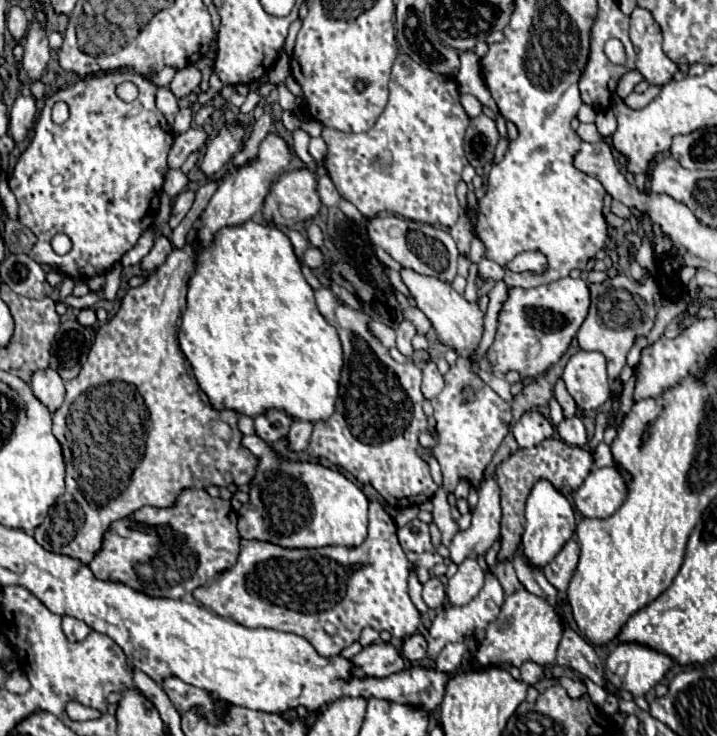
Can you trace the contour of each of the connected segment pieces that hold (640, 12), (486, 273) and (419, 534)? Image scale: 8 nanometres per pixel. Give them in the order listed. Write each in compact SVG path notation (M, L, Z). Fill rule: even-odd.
M636 7L630 15L630 39L634 43L634 49L636 49L636 69L638 73L650 83L650 85L666 85L674 79L674 75L678 73L678 65L668 59L668 55L662 51L662 33L660 33L660 27L656 25L656 21L652 19L652 15L646 11L646 9L640 9Z
M482 259L482 261L478 263L478 275L480 275L482 279L492 277L494 281L500 281L500 279L504 277L504 269L502 269L498 263L494 263L492 259Z
M420 519L410 521L402 529L398 529L398 539L404 551L414 551L414 553L424 553L424 551L434 551L430 543L430 533L428 525L422 523Z

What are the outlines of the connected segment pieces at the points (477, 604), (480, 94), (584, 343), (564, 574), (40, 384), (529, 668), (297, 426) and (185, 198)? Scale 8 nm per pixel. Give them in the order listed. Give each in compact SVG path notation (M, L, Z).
M488 573L486 583L476 599L472 599L464 607L454 607L454 605L444 607L436 615L436 619L432 621L432 627L428 631L428 657L436 659L436 655L442 651L442 647L450 641L468 641L472 635L476 635L476 631L484 631L488 627L488 623L492 623L498 617L502 603L504 603L504 591L502 591L498 579L492 573Z
M474 51L462 53L462 73L456 75L456 83L458 83L460 93L470 93L482 105L490 107L492 111L498 111L494 99L490 97L488 89L484 87L484 81L482 81L482 75L480 75L480 59Z
M626 275L608 277L602 283L588 283L590 289L590 313L578 329L578 343L586 351L600 351L608 359L608 377L610 381L618 379L622 367L626 365L626 355L634 345L634 339L640 335L648 335L656 309L654 309L654 293L658 289L656 283L646 281L640 287L634 285Z
M570 539L562 547L562 551L554 557L554 561L544 567L546 579L560 591L560 595L564 595L566 589L568 589L572 573L574 573L576 565L578 565L578 553L580 553L578 543L574 539Z
M54 369L36 371L30 387L32 387L36 399L42 405L46 405L50 413L54 413L64 401L64 381Z
M528 661L528 663L524 663L524 665L520 667L520 673L522 673L522 681L524 681L526 685L536 685L536 683L542 679L544 669L542 669L540 665Z
M292 421L290 433L288 433L288 447L290 451L304 451L312 433L312 423L306 421Z
M182 191L178 197L174 197L174 203L172 203L172 215L170 215L170 227L178 227L180 221L186 217L186 213L190 211L192 203L196 199L196 193L194 191Z

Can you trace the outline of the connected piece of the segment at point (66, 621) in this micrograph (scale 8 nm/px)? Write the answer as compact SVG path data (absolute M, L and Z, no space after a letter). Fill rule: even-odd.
M68 615L62 617L62 629L70 641L82 641L90 633L90 627L84 621L68 617Z

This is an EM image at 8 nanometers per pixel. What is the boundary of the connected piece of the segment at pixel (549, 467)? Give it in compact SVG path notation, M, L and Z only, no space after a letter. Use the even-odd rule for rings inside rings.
M548 439L548 441L542 441L540 445L536 445L534 449L518 449L492 471L492 479L500 487L500 505L502 505L500 551L496 557L498 561L512 561L518 551L518 543L520 543L520 537L522 537L524 525L526 525L524 505L526 505L526 499L528 499L534 483L540 479L546 479L556 487L556 491L560 491L562 495L568 495L570 487L576 485L576 481L580 485L584 481L584 477L588 477L592 463L594 463L592 453L588 449L572 447L562 441L558 441L552 447L552 439Z

